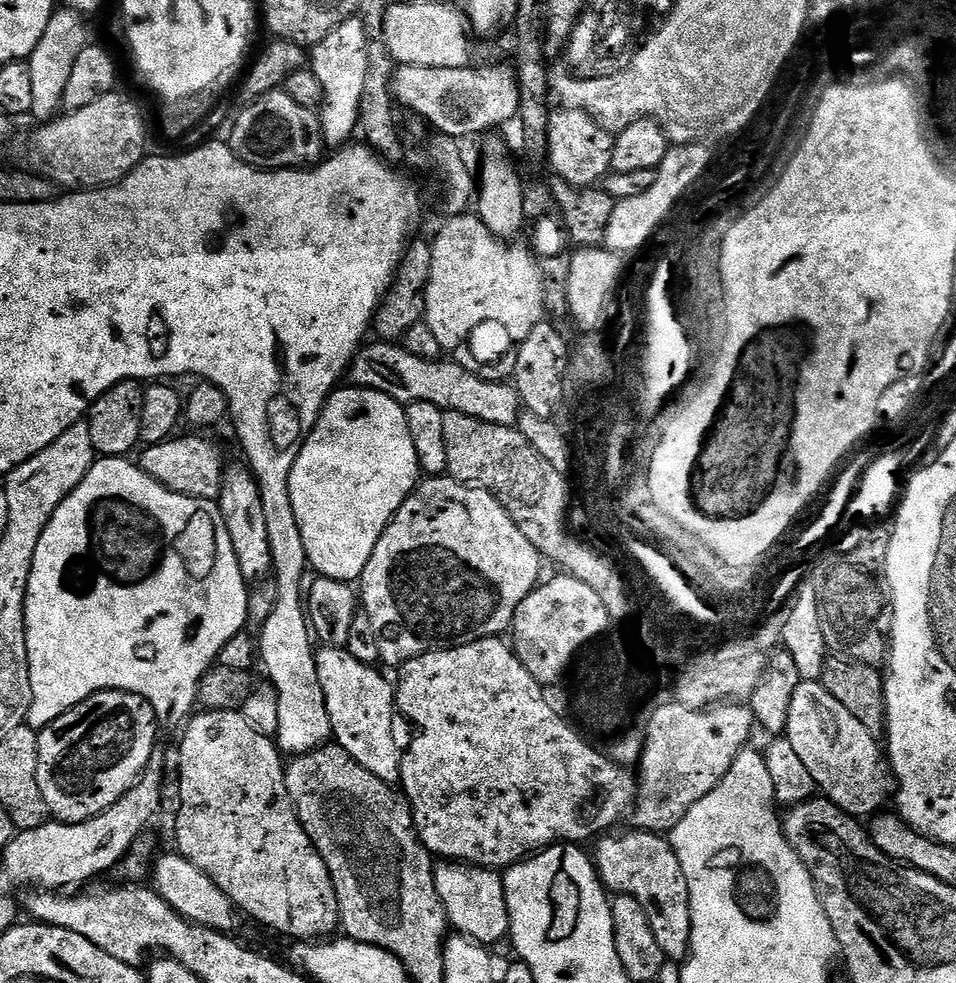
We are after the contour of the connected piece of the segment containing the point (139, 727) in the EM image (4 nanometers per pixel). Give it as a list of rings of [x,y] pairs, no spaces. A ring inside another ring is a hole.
[[[105,690],[95,692],[90,698],[86,698],[78,706],[74,706],[70,710],[66,710],[66,714],[62,714],[58,718],[54,718],[52,724],[46,725],[39,729],[38,732],[38,790],[42,790],[42,798],[46,802],[49,813],[57,821],[65,824],[80,824],[83,820],[94,818],[98,814],[102,814],[110,806],[114,806],[114,802],[118,802],[122,797],[130,791],[133,786],[140,781],[140,775],[147,770],[148,763],[152,757],[152,753],[157,751],[156,744],[156,723],[158,717],[156,709],[150,706],[150,702],[146,698],[142,698],[133,692],[117,692],[115,690]]]

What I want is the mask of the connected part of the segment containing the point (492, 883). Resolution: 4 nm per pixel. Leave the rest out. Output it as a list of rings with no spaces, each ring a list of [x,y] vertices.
[[[440,862],[435,865],[436,889],[438,898],[444,907],[444,913],[448,915],[449,925],[459,935],[468,936],[471,940],[485,946],[493,946],[500,939],[509,935],[508,907],[506,906],[506,894],[504,893],[504,877],[499,871],[490,868],[477,868],[470,864],[459,862]]]

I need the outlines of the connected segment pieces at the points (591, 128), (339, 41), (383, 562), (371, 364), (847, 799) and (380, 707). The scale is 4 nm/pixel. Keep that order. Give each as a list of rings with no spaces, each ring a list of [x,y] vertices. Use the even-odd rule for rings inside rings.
[[[561,107],[553,111],[549,118],[549,146],[547,163],[552,163],[551,171],[560,175],[575,188],[591,188],[599,185],[609,175],[612,168],[612,145],[614,136],[599,120],[582,109]]]
[[[353,18],[342,22],[311,49],[310,67],[318,82],[322,82],[324,91],[324,102],[318,115],[324,126],[324,142],[329,149],[347,145],[355,137],[352,135],[358,132],[360,104],[364,100],[368,73],[368,45],[364,21]]]
[[[447,474],[425,479],[392,515],[358,581],[358,600],[374,626],[381,661],[396,670],[438,648],[507,633],[518,606],[541,579],[540,564],[539,550],[522,534],[491,492],[461,484]]]
[[[396,342],[375,343],[365,343],[347,370],[347,379],[355,387],[378,390],[405,406],[421,400],[443,408],[445,412],[470,414],[470,418],[507,428],[513,427],[519,421],[522,403],[511,383],[483,380],[451,359],[423,360]]]
[[[806,680],[800,683],[798,690],[794,690],[794,698],[790,701],[790,718],[788,719],[788,730],[786,739],[794,751],[802,757],[802,762],[810,770],[810,778],[814,778],[817,789],[827,799],[836,804],[849,816],[857,818],[868,818],[881,811],[885,807],[884,795],[890,792],[890,768],[886,763],[882,744],[876,741],[877,737],[830,690],[826,690],[823,683]]]
[[[324,646],[316,653],[318,666],[318,682],[322,682],[322,694],[326,698],[326,710],[330,714],[332,735],[335,743],[354,758],[354,762],[361,764],[374,778],[382,778],[382,782],[396,786],[400,783],[400,758],[402,748],[396,745],[396,732],[392,729],[392,712],[394,716],[394,688],[382,673],[371,664],[358,662],[343,647]]]

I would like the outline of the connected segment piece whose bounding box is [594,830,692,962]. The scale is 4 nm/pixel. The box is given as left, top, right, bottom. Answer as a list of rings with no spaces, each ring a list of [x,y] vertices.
[[[627,830],[621,836],[604,834],[595,841],[594,863],[600,874],[600,883],[612,894],[634,898],[646,910],[654,938],[662,946],[665,957],[680,962],[688,955],[688,943],[692,933],[690,918],[690,890],[686,874],[682,874],[682,862],[674,854],[671,843],[663,835],[654,832]]]

